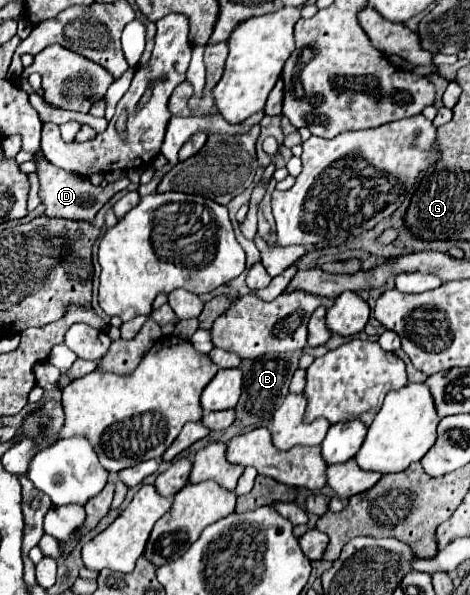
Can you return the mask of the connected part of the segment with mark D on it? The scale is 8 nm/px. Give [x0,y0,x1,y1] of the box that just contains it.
[34,156,130,220]

